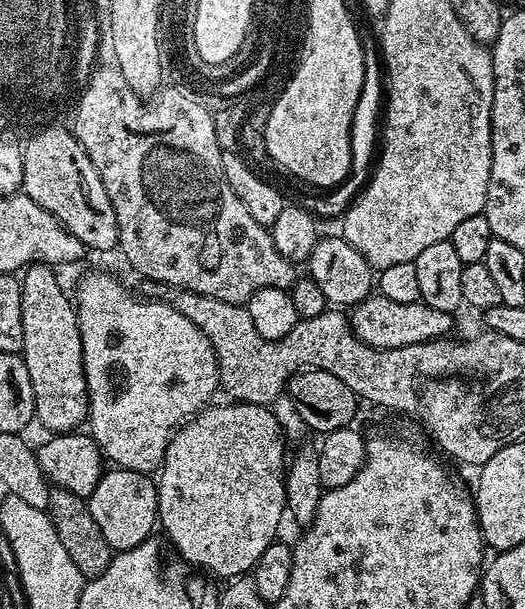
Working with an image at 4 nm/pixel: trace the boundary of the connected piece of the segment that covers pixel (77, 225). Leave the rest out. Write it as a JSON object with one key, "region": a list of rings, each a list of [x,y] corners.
{"region":[[[55,125],[39,129],[22,150],[22,192],[33,199],[33,203],[45,207],[45,211],[49,211],[49,215],[58,219],[70,233],[77,235],[88,250],[114,250],[119,243],[117,211],[113,211],[113,203],[109,203],[109,195],[105,195],[105,183],[101,183],[97,167],[93,167],[74,132],[70,128],[58,129]]]}

